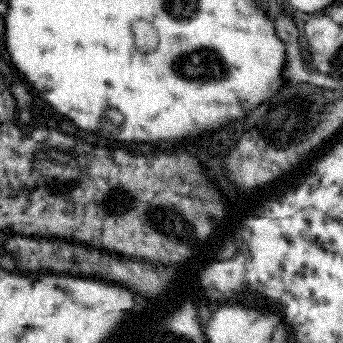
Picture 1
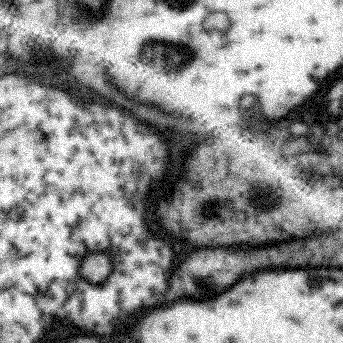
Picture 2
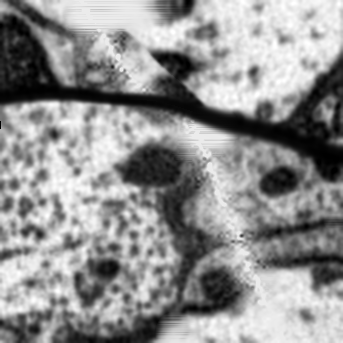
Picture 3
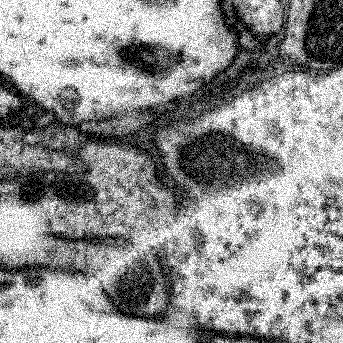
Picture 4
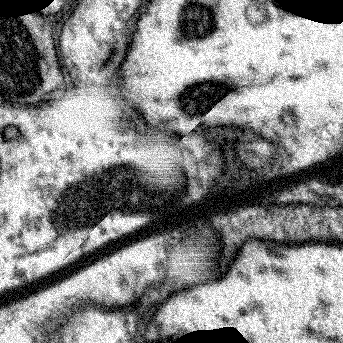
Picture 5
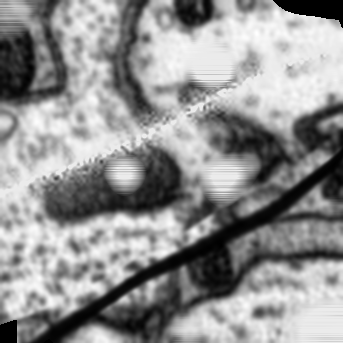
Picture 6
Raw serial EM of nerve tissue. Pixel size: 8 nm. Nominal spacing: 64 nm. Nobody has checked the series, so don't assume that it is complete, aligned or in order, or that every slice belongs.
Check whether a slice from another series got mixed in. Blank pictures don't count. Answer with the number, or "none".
none

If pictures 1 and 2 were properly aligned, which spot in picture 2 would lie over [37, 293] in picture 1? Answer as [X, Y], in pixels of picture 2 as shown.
[338, 283]

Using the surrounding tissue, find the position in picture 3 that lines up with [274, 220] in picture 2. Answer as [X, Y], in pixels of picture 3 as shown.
[278, 204]

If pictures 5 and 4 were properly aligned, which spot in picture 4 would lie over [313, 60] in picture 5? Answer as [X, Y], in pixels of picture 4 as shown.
[45, 39]

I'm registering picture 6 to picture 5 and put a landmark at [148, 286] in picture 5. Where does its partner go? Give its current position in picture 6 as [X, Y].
[154, 294]

